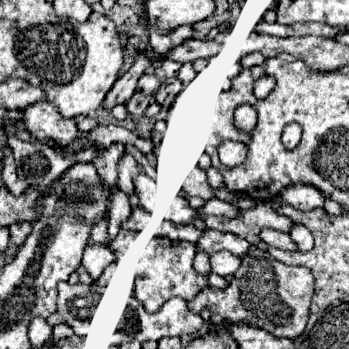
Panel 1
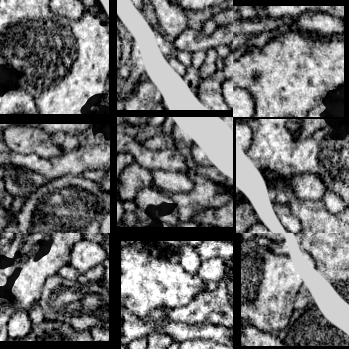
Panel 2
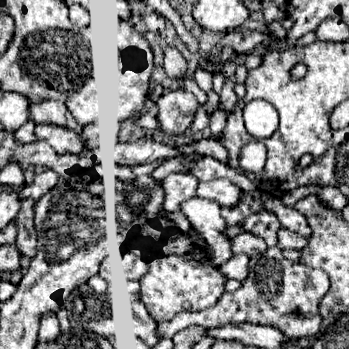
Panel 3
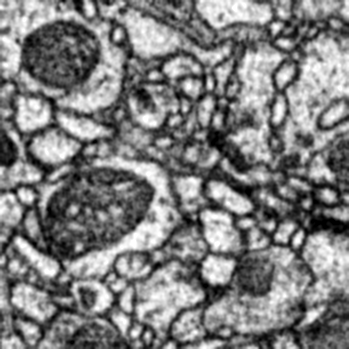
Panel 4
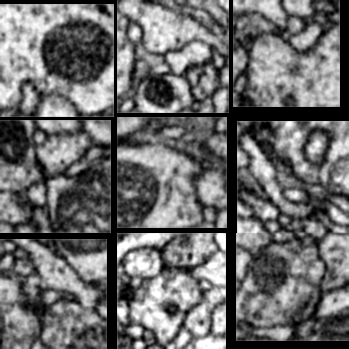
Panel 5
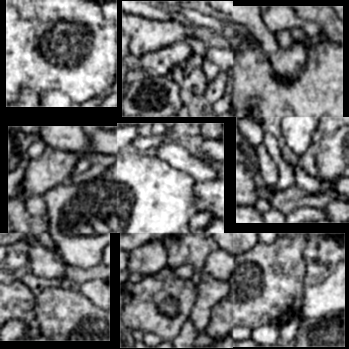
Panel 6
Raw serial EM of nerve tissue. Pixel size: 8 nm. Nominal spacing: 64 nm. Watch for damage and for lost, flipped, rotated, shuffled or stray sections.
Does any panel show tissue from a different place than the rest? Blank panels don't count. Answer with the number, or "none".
none

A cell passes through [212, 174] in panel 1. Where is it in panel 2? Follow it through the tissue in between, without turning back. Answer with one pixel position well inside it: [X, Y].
[207, 195]

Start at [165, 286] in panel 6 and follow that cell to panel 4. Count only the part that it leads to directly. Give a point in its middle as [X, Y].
[174, 288]

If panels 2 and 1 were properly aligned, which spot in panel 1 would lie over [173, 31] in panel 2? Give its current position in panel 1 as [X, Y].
[164, 41]

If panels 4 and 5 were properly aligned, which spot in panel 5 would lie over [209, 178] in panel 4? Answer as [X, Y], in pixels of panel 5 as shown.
[219, 174]

